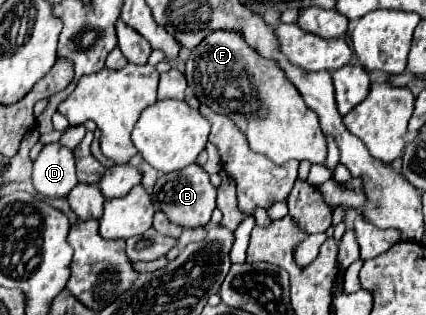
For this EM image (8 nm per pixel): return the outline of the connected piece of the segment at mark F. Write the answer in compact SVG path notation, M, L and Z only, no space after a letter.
M215 30L191 50L185 76L201 104L229 116L239 126L251 150L271 158L275 164L285 164L291 158L323 164L327 144L323 144L319 118L275 64L275 60L259 56L259 52L245 42L241 32Z

